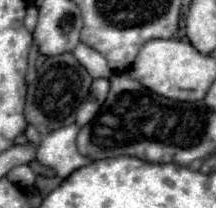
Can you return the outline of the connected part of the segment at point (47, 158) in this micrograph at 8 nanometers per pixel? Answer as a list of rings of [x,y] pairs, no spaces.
[[[76,124],[58,128],[58,132],[50,132],[38,146],[38,162],[54,168],[62,180],[70,176],[74,168],[90,164],[90,160],[76,150],[78,130],[80,128]]]

